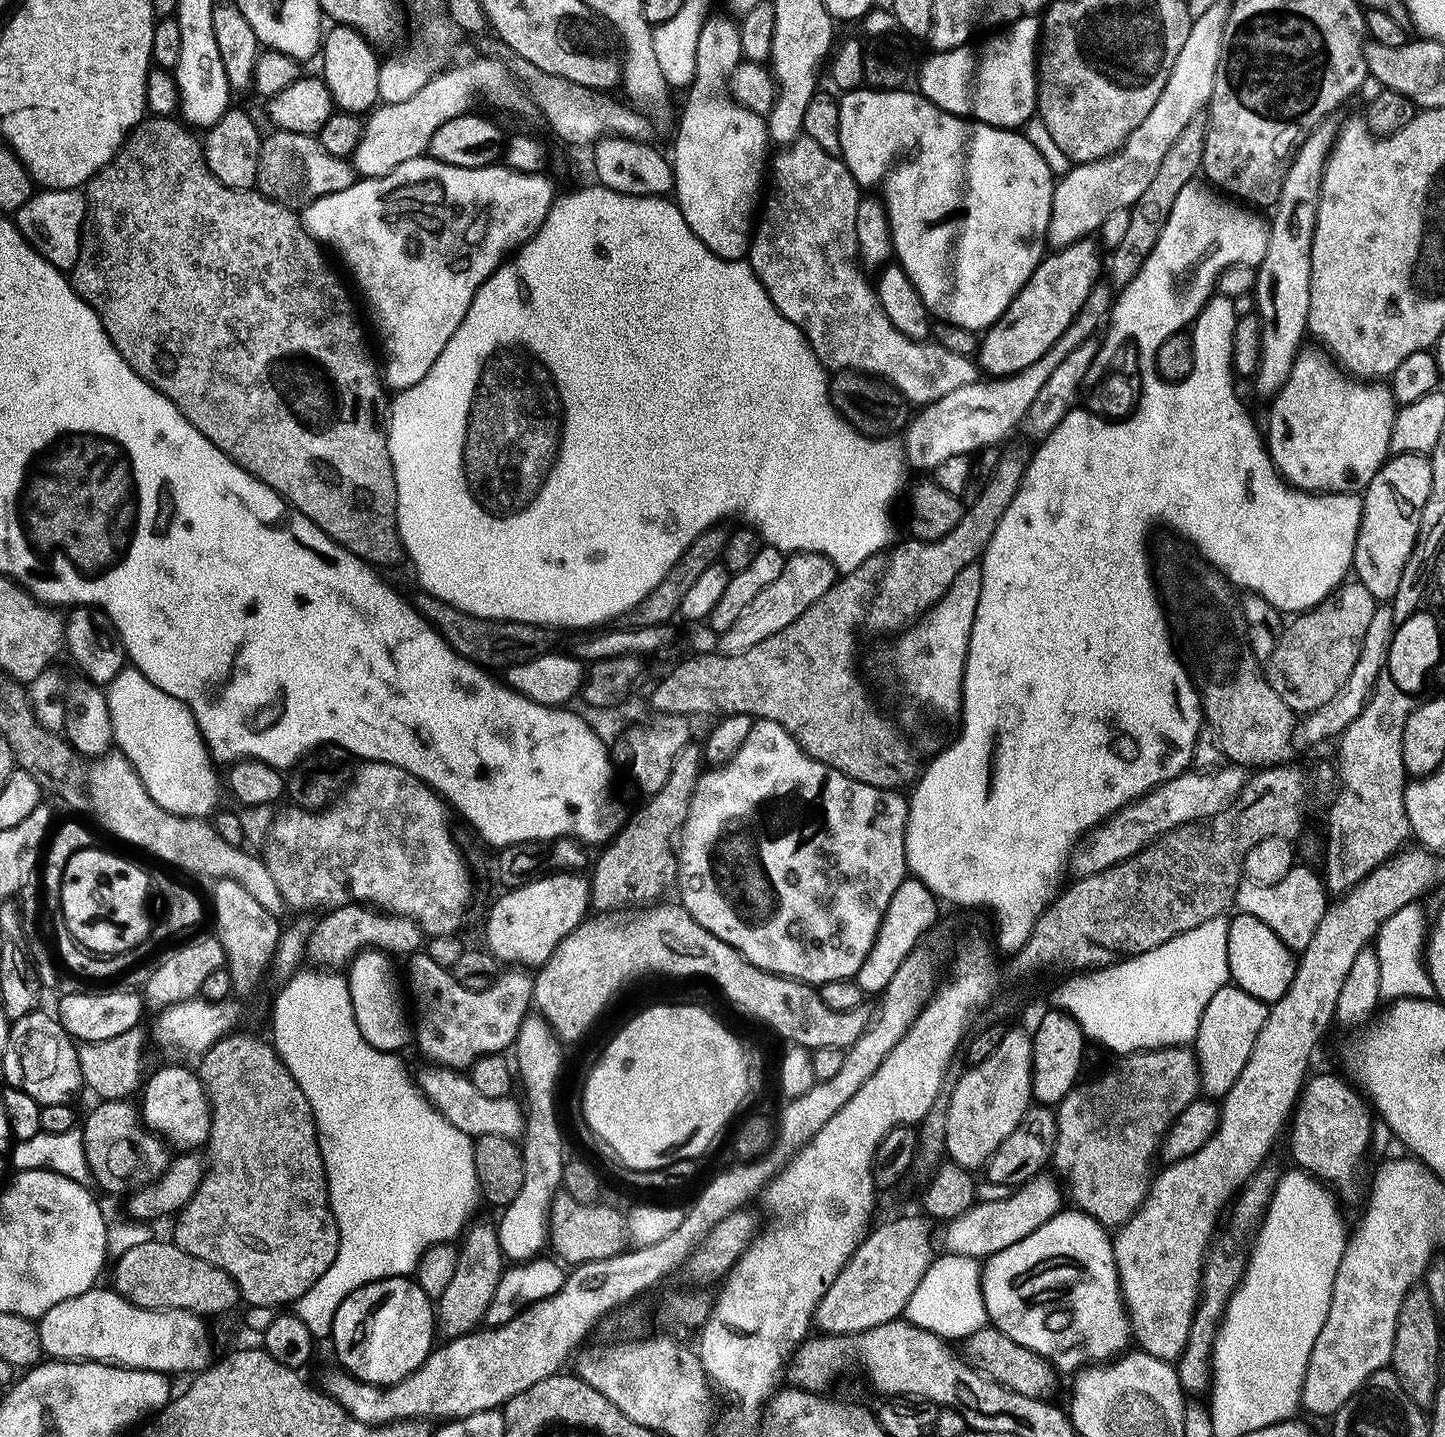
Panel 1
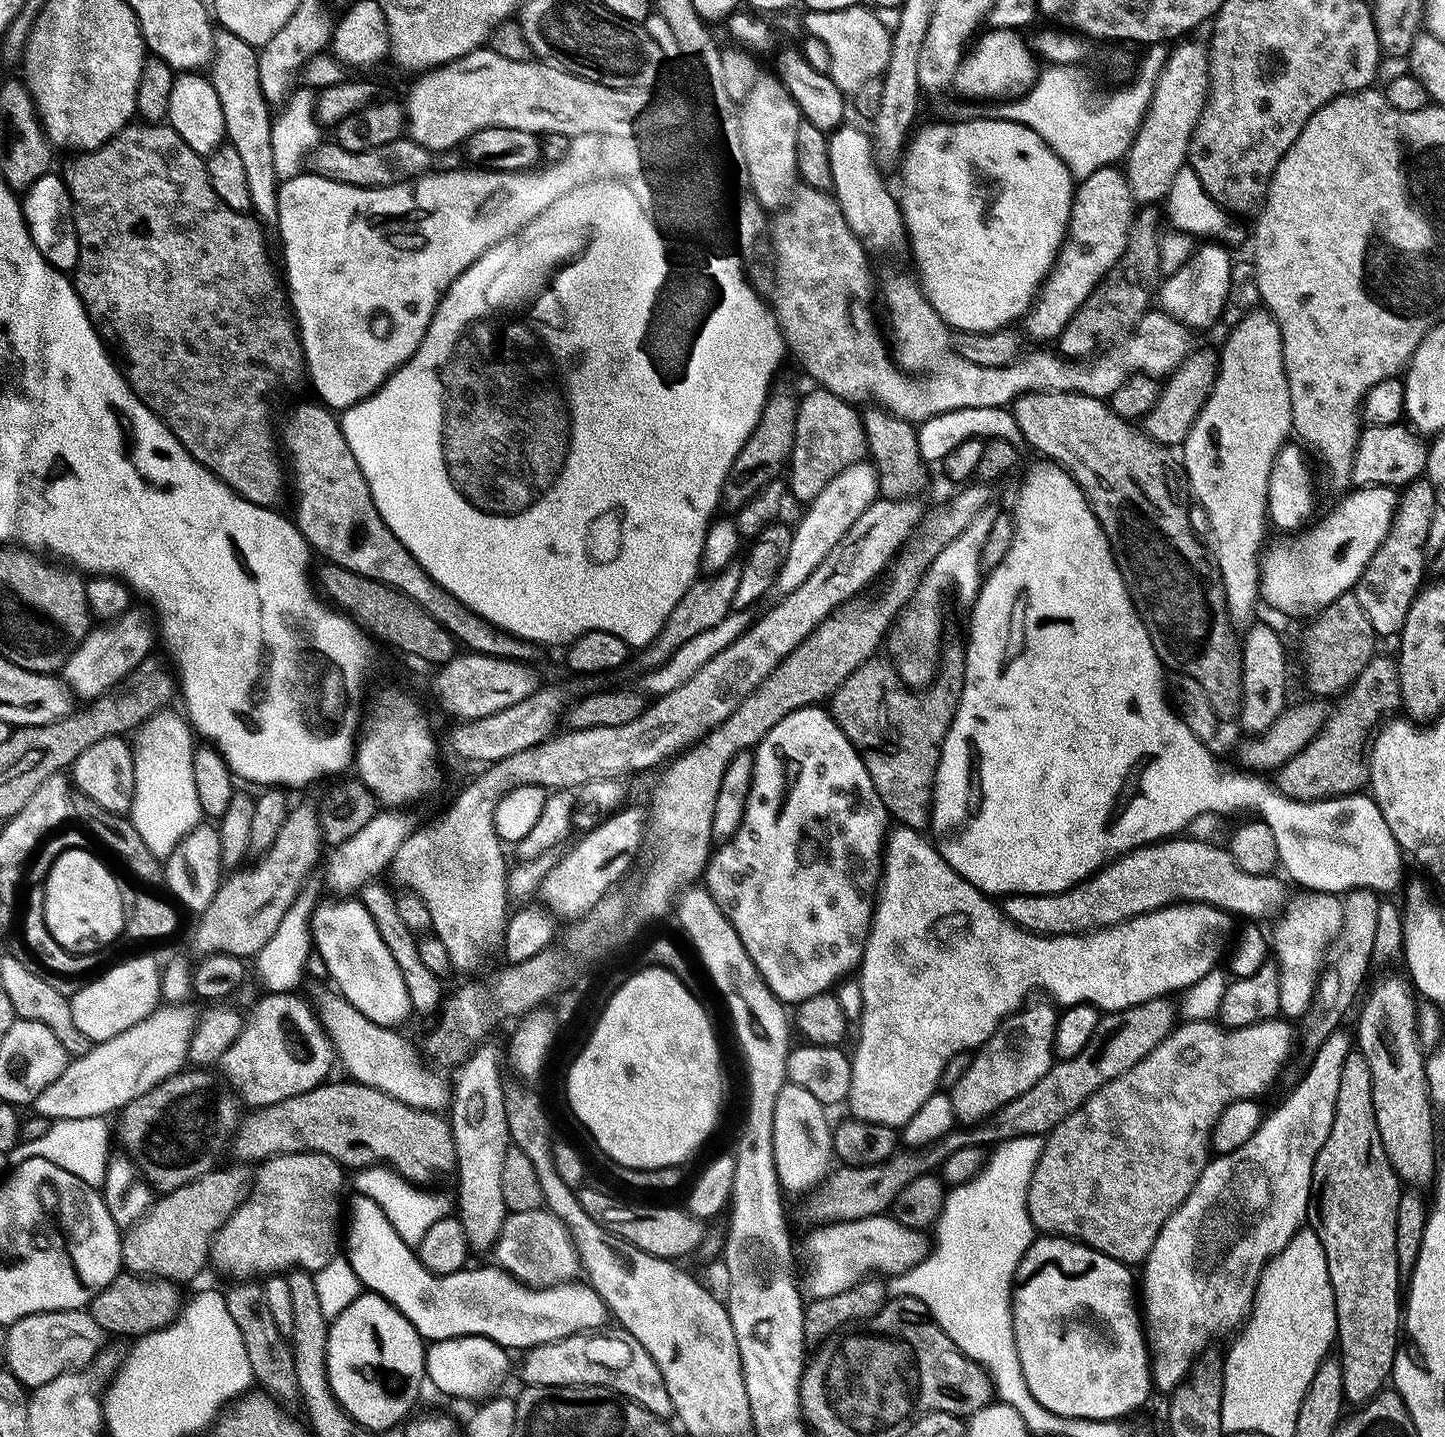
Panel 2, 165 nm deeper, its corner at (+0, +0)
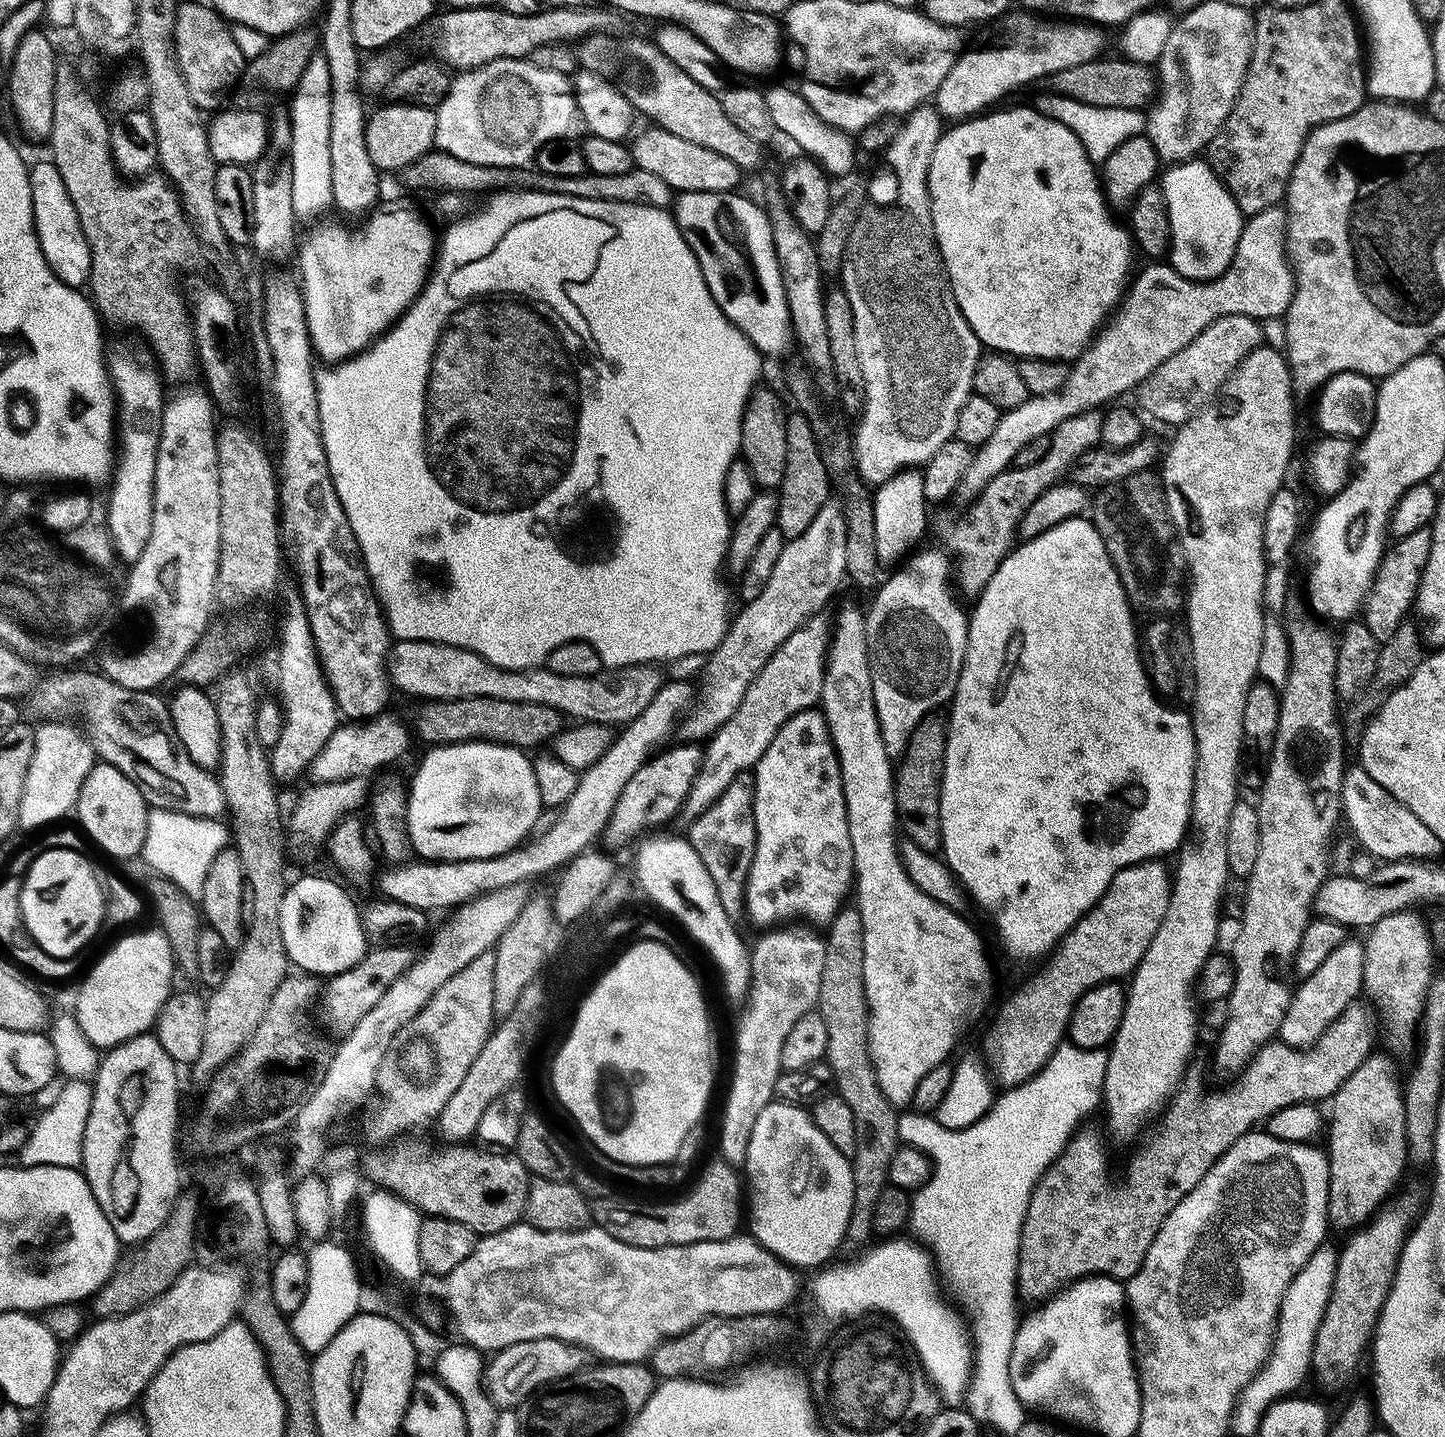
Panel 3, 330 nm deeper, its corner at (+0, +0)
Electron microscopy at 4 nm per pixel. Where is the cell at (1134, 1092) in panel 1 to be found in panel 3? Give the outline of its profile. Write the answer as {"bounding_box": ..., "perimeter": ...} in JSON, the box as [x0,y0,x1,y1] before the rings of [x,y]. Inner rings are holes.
{"bounding_box":[1016,1002,1374,1302],"perimeter":[[[1353,1002],[1310,1048],[1291,1048],[1283,1042],[1263,1044],[1237,1075],[1240,1077],[1233,1082],[1232,1088],[1224,1088],[1221,1092],[1204,1092],[1199,1074],[1189,1071],[1159,1117],[1156,1133],[1129,1158],[1124,1180],[1116,1181],[1108,1176],[1108,1156],[1103,1146],[1096,1140],[1088,1140],[1084,1130],[1077,1131],[1060,1157],[1040,1175],[1040,1181],[1032,1191],[1020,1231],[1020,1261],[1016,1271],[1019,1299],[1043,1302],[1083,1276],[1110,1276],[1121,1282],[1131,1280],[1134,1274],[1138,1274],[1170,1210],[1174,1210],[1174,1206],[1178,1206],[1178,1202],[1182,1202],[1182,1198],[1202,1182],[1216,1159],[1226,1154],[1238,1138],[1253,1131],[1260,1119],[1261,1123],[1279,1108],[1331,1101],[1338,1086],[1342,1086],[1342,1082],[1346,1082],[1346,1078],[1350,1078],[1350,1074],[1354,1074],[1354,1070],[1358,1070],[1358,1066],[1362,1066],[1364,1059],[1374,1051],[1372,1018],[1374,1020],[1372,1012],[1368,1013],[1360,1002]]]}

